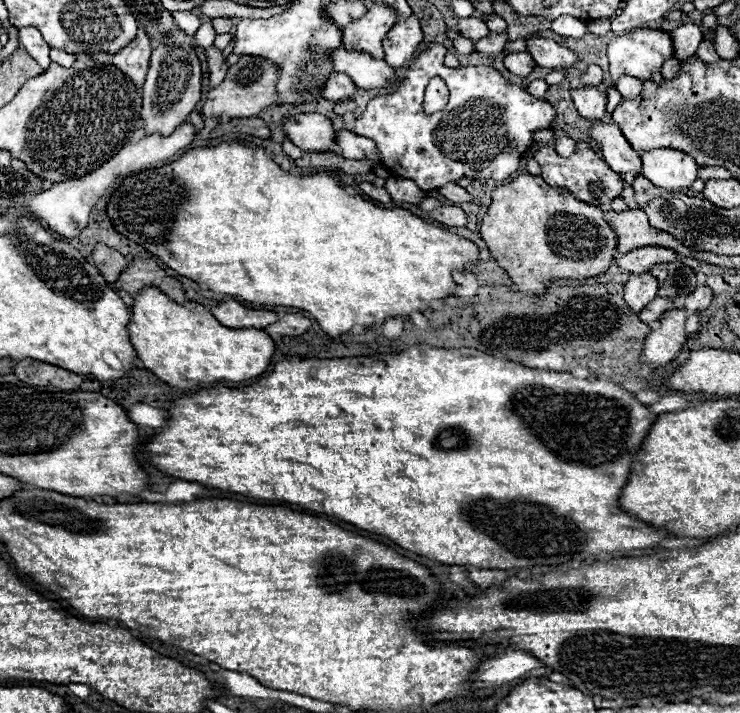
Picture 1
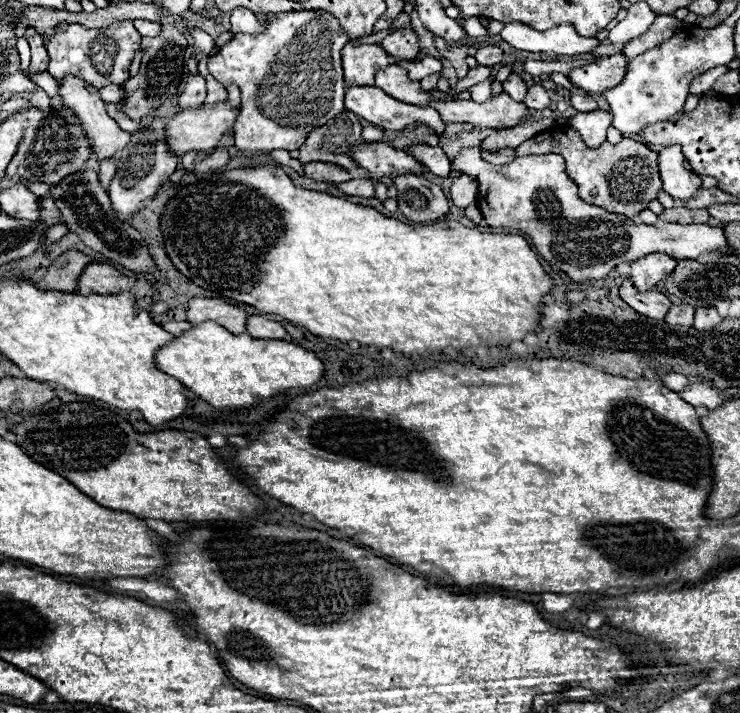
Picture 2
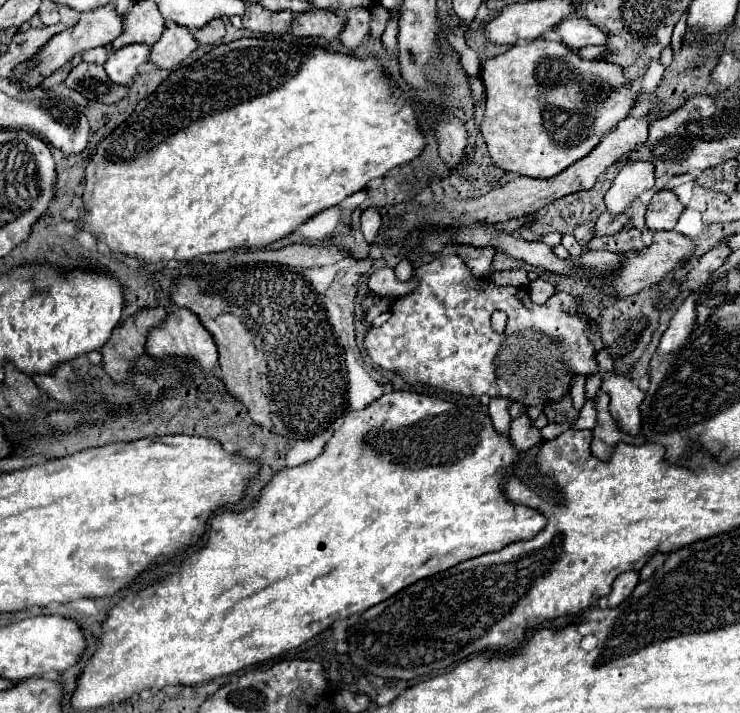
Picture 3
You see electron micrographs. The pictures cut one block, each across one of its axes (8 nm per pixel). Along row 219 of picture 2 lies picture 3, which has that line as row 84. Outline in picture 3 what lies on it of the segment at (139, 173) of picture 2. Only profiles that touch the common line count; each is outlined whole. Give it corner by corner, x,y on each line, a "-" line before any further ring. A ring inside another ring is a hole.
132,44
120,50
114,50
108,56
104,70
114,84
130,86
132,80
138,76
138,66
148,60
150,60
150,48
144,44

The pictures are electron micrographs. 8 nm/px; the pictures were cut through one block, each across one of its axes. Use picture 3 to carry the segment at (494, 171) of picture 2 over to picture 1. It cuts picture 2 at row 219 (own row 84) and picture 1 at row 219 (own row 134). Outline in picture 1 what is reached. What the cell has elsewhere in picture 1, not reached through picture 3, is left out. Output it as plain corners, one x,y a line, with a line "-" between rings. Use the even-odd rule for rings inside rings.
522,174
506,186
498,186
492,192
492,204
482,218
480,234
488,244
496,262
510,274
512,282
524,294
544,294
554,280
586,280
600,276
608,270
616,256
616,234
608,228
598,206
580,204
568,190
550,188
540,176

